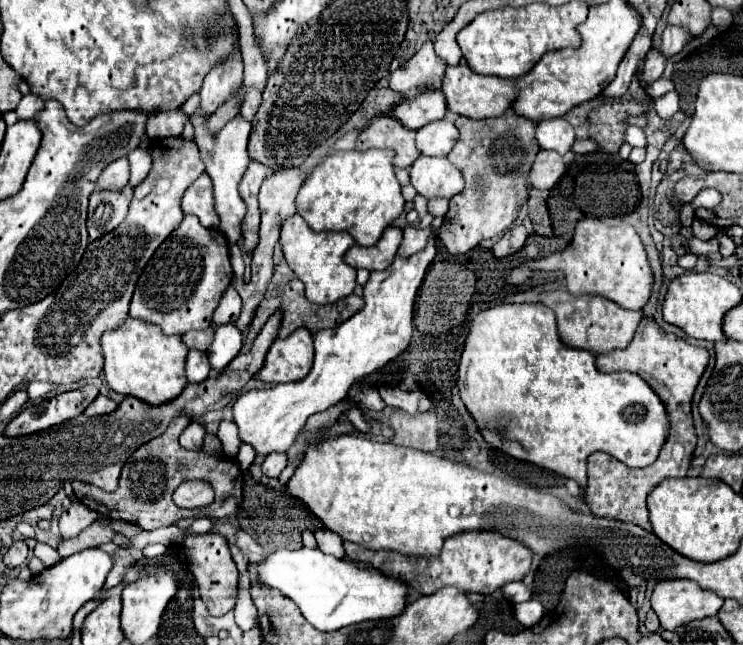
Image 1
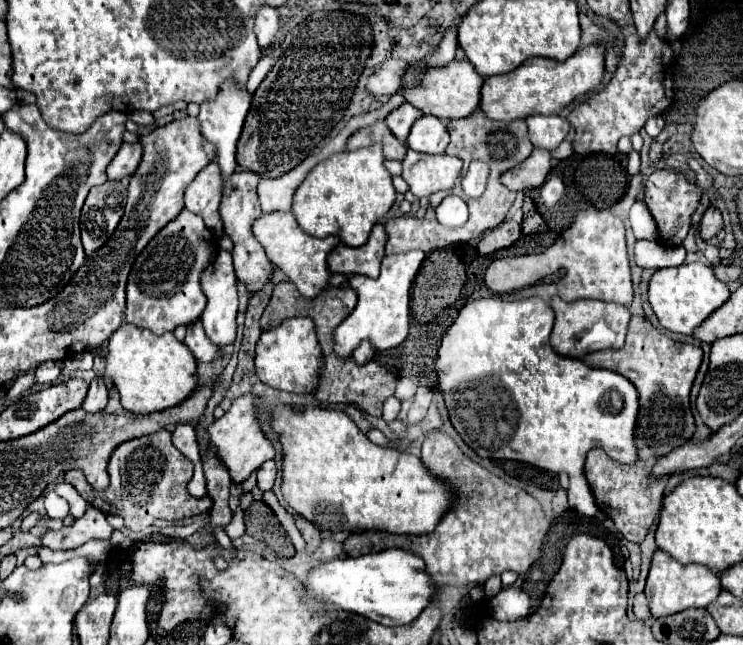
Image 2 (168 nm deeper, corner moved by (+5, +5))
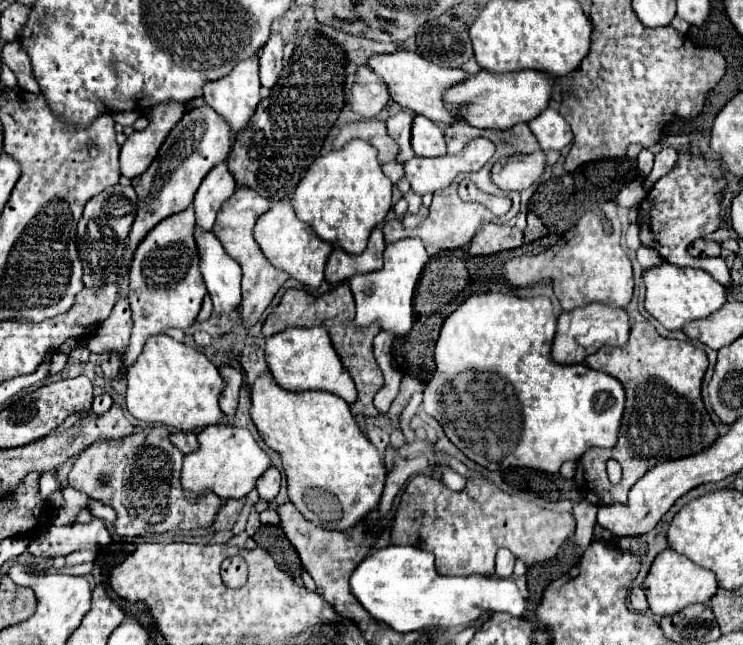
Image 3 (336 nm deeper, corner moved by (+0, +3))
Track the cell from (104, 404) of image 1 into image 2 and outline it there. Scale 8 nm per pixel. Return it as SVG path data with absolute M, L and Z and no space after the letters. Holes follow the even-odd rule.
M96 379L90 383L90 389L88 389L88 399L82 403L82 409L88 411L88 413L96 413L96 411L102 411L108 403L108 389L104 385L102 379Z

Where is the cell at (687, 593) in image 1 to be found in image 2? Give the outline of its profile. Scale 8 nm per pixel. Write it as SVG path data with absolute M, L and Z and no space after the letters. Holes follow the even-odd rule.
M660 549L654 553L644 593L650 603L650 613L656 619L680 613L688 607L708 607L720 595L720 591L722 591L720 579L710 569L706 569L702 565L682 565Z

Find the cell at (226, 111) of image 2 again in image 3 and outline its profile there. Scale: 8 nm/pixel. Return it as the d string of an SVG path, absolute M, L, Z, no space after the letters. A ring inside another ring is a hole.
M255 53L255 57L251 57L251 61L239 61L239 65L235 65L235 69L229 75L207 82L203 87L203 96L206 104L211 105L231 125L233 133L241 131L247 125L247 121L253 117L253 113L261 101L259 53Z

